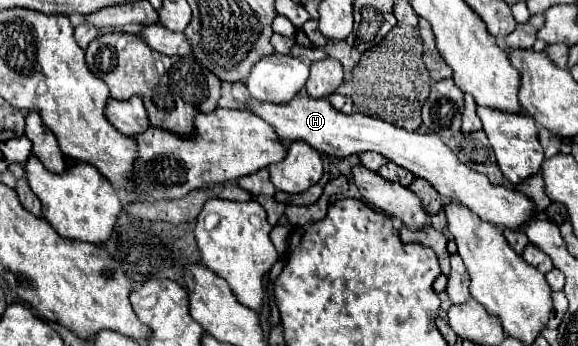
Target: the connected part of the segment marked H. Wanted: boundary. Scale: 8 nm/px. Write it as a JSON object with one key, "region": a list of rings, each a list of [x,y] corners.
{"region":[[[235,82],[231,88],[231,96],[235,102],[245,104],[253,114],[269,122],[283,142],[303,140],[309,146],[313,146],[317,152],[337,156],[337,158],[361,154],[369,150],[377,152],[385,156],[387,160],[395,162],[397,166],[407,168],[417,178],[429,180],[431,186],[435,186],[441,196],[461,202],[463,206],[473,210],[477,216],[497,226],[519,230],[521,224],[525,224],[529,218],[535,216],[533,202],[525,198],[525,194],[519,194],[505,186],[493,186],[485,174],[479,174],[471,170],[469,166],[461,164],[457,156],[445,146],[445,142],[437,134],[409,132],[405,128],[393,126],[385,120],[371,118],[361,112],[341,114],[327,100],[309,98],[307,94],[297,94],[287,104],[281,104],[281,106],[277,106],[275,102],[253,102],[249,98],[249,90],[245,90],[245,82]]]}

